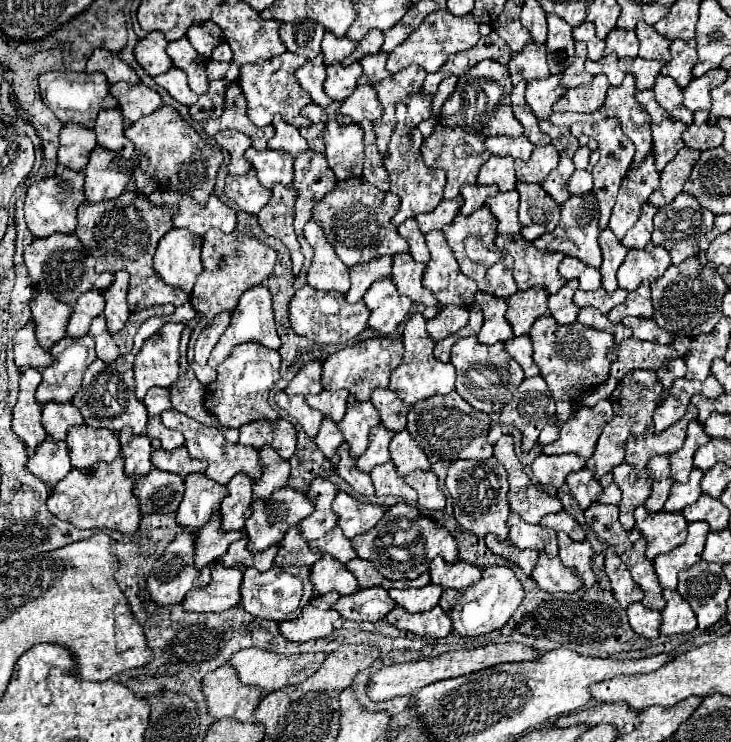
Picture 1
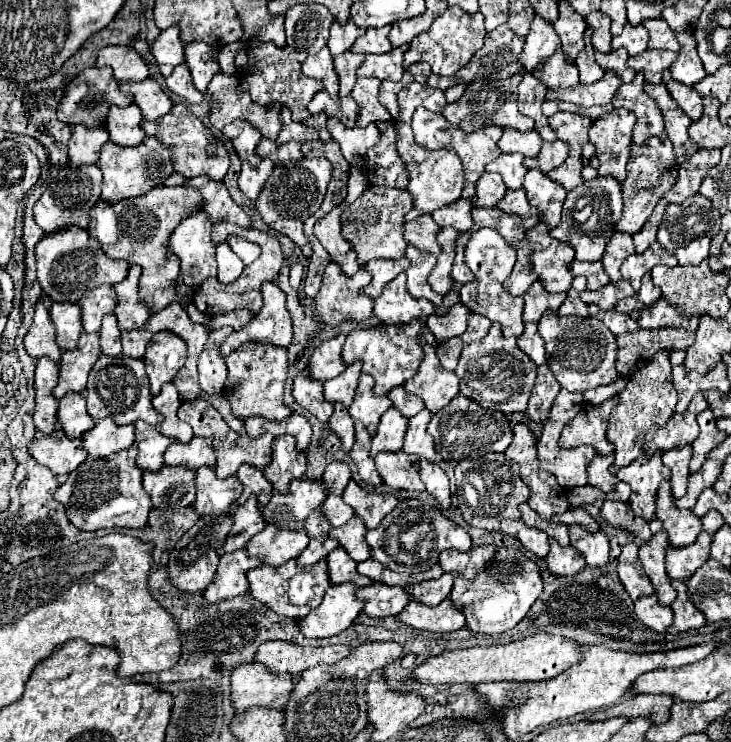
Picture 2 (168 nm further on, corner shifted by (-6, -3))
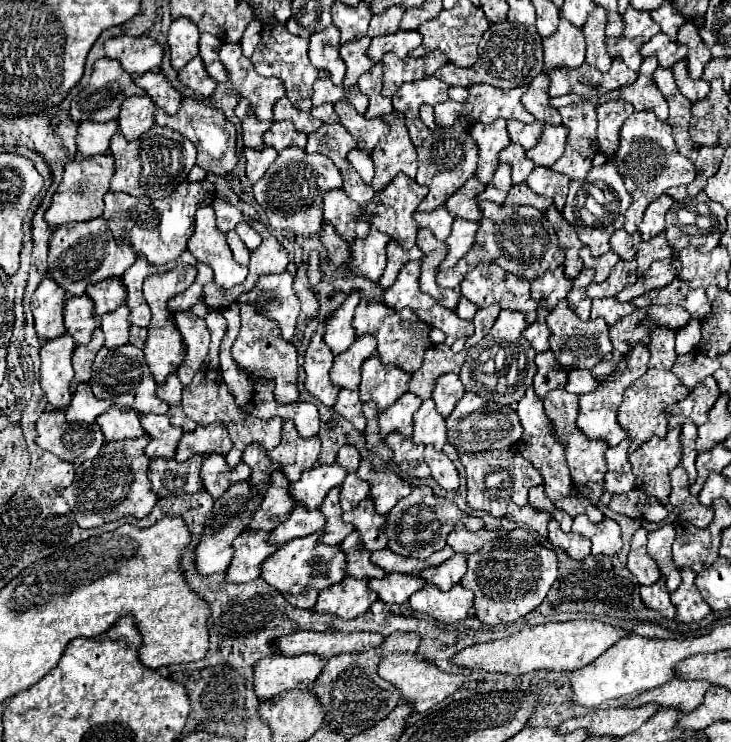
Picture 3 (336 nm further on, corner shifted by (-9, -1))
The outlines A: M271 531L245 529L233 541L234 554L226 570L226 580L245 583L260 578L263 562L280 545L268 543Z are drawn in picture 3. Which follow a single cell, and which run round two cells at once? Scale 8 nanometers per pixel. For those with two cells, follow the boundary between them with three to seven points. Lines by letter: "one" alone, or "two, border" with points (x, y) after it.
A: one

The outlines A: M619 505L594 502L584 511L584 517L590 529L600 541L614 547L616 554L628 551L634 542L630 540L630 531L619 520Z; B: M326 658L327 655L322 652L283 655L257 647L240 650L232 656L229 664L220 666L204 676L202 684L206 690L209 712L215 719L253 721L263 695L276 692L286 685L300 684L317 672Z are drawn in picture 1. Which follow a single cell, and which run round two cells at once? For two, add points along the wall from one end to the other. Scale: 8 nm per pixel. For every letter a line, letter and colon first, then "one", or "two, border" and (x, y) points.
A: one
B: two, border (228, 665), (237, 671), (237, 675), (243, 683), (258, 686), (263, 694)

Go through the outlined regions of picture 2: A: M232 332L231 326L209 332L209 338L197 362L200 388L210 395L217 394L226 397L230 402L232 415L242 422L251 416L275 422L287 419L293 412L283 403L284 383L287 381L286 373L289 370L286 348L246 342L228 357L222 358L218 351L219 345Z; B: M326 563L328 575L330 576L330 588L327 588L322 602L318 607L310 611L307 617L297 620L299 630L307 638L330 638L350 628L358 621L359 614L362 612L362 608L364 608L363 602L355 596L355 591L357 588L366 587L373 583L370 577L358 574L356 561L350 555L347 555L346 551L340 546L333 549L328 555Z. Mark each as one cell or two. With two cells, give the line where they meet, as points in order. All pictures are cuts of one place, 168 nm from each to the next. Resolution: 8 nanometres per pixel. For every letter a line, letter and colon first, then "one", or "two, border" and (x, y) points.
A: two, border (224, 358), (226, 378), (221, 394)
B: two, border (331, 585), (349, 582), (357, 587)

